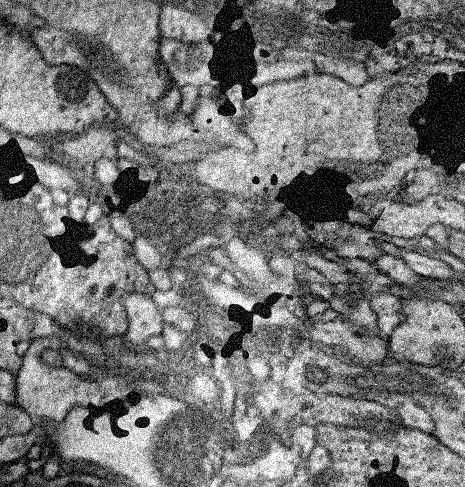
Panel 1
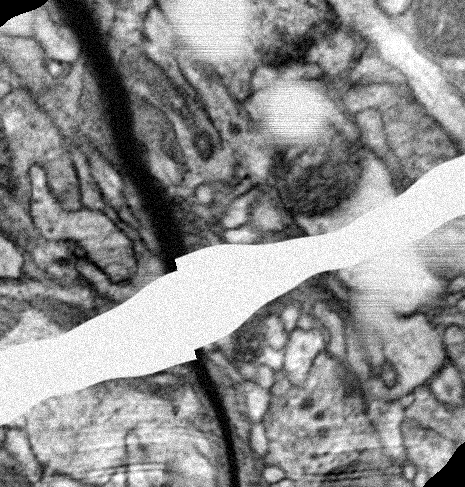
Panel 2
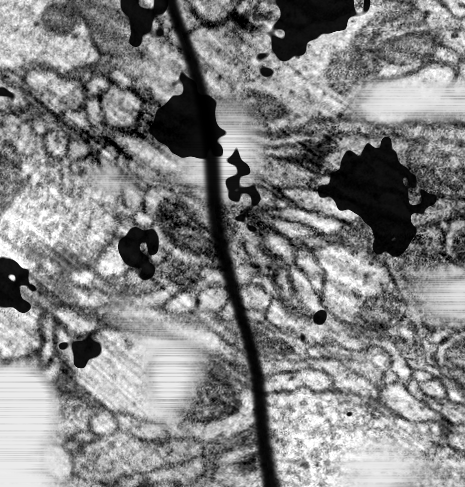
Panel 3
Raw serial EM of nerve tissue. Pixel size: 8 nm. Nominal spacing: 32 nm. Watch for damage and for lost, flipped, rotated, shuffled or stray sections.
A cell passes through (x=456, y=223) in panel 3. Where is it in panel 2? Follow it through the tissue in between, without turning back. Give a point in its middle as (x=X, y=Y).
(x=26, y=55)

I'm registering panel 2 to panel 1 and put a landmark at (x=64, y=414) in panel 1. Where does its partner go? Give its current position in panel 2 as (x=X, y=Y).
(x=414, y=317)

